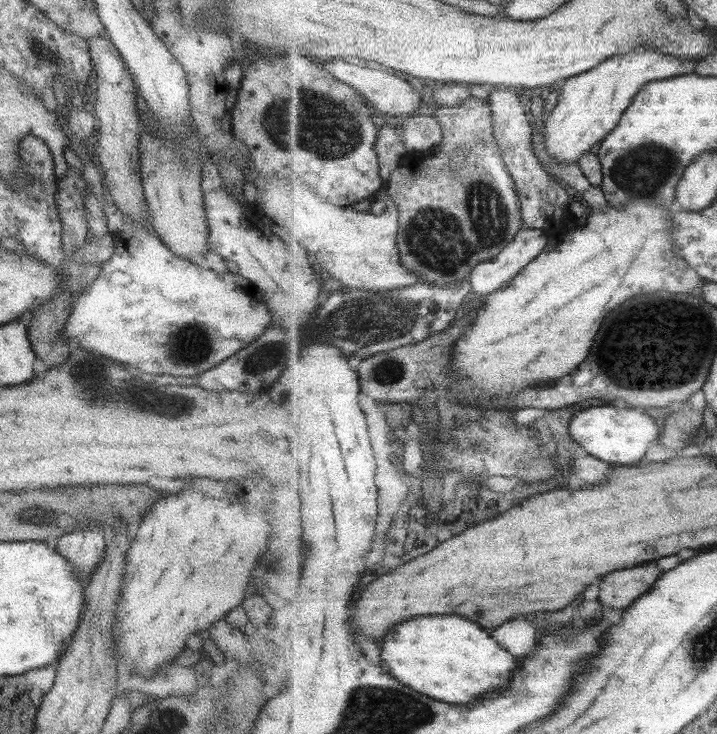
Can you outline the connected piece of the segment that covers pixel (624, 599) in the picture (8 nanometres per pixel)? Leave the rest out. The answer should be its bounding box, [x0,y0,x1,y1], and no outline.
[600,562,663,614]

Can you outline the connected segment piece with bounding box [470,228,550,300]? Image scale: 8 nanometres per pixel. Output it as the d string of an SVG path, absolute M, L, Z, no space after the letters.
M524 229L496 259L475 267L470 281L476 293L483 300L486 296L504 288L538 256L545 254L548 242L550 240L546 236L546 230Z

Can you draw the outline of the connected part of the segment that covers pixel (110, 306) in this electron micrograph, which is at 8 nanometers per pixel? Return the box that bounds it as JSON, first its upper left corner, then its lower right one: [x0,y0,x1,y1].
[63,217,275,377]

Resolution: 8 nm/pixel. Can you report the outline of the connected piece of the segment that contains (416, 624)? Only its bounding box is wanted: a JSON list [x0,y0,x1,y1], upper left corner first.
[382,616,521,705]

